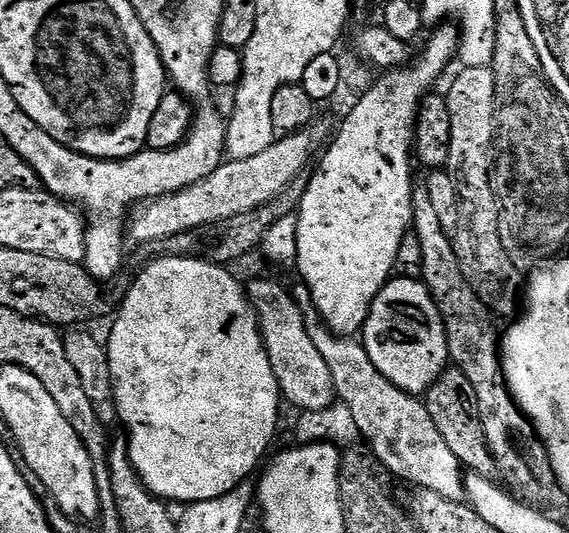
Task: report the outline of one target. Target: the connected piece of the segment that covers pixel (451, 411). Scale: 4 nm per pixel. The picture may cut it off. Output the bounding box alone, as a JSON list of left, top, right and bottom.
[424,367,499,480]

